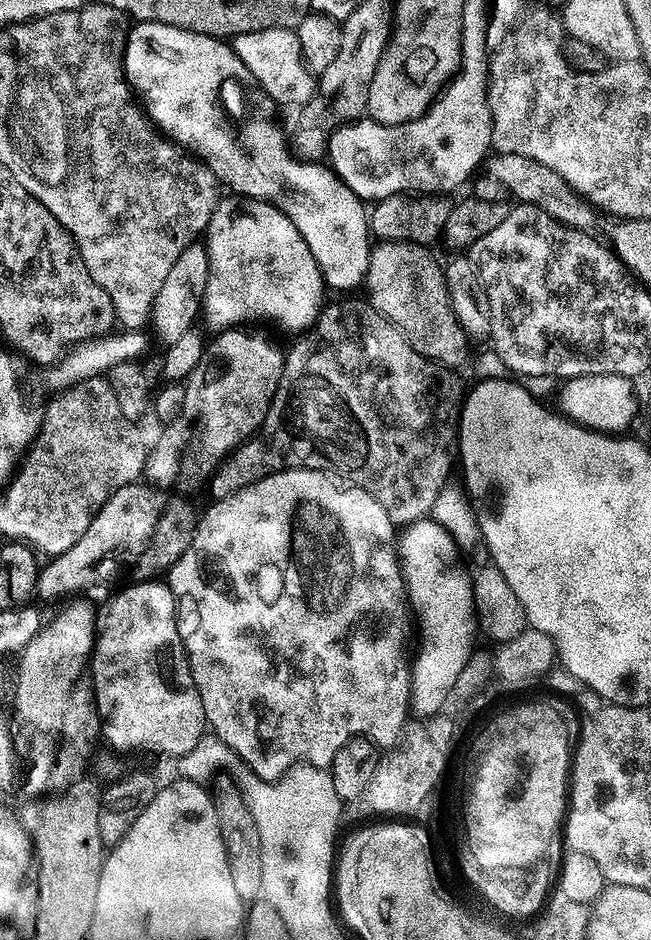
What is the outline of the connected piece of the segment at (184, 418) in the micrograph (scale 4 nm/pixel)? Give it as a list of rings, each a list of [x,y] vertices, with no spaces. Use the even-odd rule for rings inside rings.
[[[239,327],[220,330],[205,347],[202,358],[183,381],[182,410],[175,420],[165,423],[156,441],[151,441],[148,456],[144,459],[142,476],[147,483],[165,490],[175,489],[175,484],[196,484],[219,469],[222,461],[234,449],[239,448],[249,436],[257,431],[258,421],[270,399],[270,382],[280,375],[285,353],[279,352],[270,341]]]

